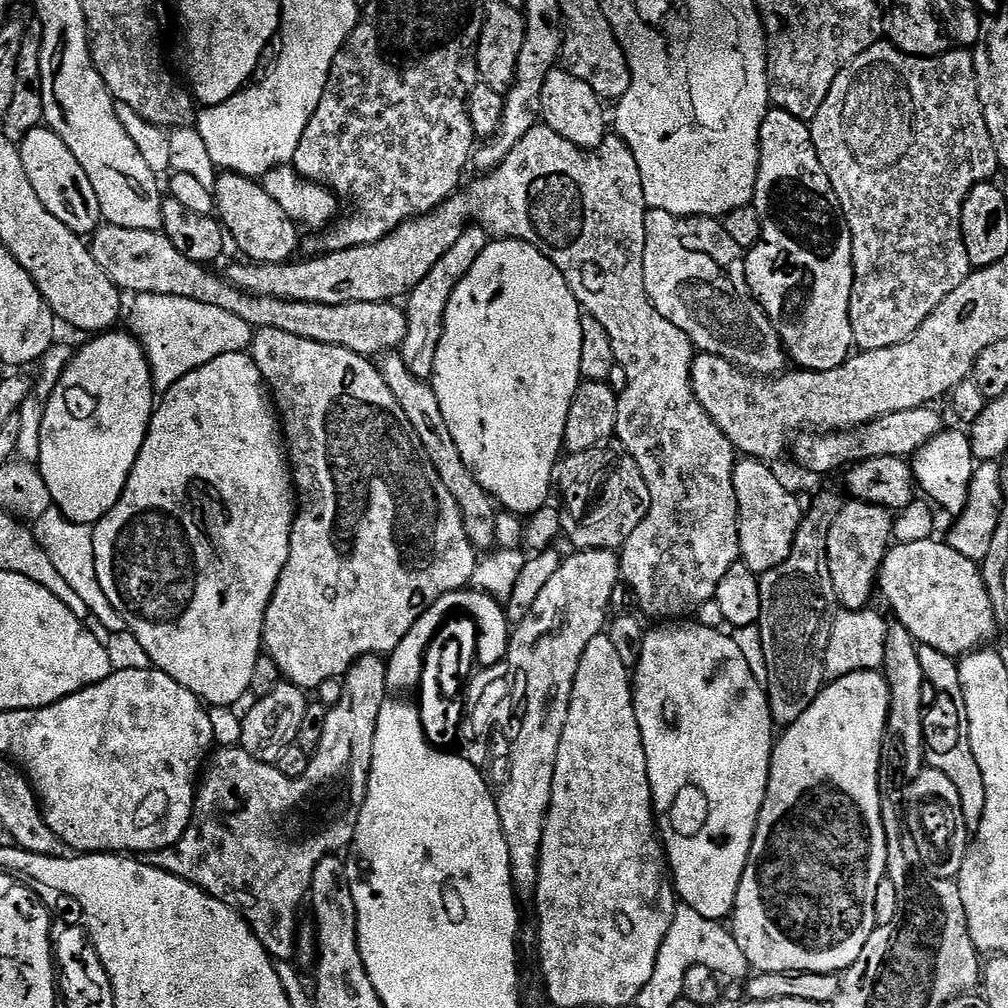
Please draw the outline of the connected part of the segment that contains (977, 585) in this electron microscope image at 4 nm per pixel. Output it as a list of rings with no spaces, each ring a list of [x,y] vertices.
[[[929,538],[927,540],[910,540],[907,542],[896,542],[889,547],[888,553],[884,556],[884,561],[880,567],[880,575],[878,577],[878,592],[884,595],[886,603],[892,607],[892,612],[896,615],[895,619],[906,630],[910,630],[910,634],[916,639],[917,645],[925,644],[934,650],[942,650],[942,654],[951,656],[953,658],[963,658],[970,652],[983,649],[996,636],[996,608],[997,605],[990,598],[988,593],[988,584],[984,581],[984,574],[981,565],[977,561],[970,558],[962,558],[962,554],[958,554],[958,550],[954,550],[946,542],[940,544],[936,538]]]

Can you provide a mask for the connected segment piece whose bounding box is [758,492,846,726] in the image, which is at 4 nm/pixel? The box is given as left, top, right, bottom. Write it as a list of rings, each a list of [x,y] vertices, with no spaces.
[[[824,492],[821,496],[814,497],[812,505],[809,508],[807,505],[806,511],[803,513],[798,526],[798,534],[794,538],[794,546],[790,550],[790,558],[786,558],[786,562],[774,566],[774,570],[763,573],[759,577],[761,614],[758,627],[762,634],[763,671],[768,672],[766,691],[772,719],[780,726],[798,722],[798,718],[802,718],[802,714],[806,714],[806,710],[810,710],[810,702],[814,702],[814,698],[818,698],[818,694],[826,683],[824,674],[826,646],[830,646],[832,621],[838,612],[834,582],[830,578],[830,566],[828,565],[828,535],[830,526],[834,526],[834,518],[838,518],[838,514],[845,506],[845,497],[841,496],[836,492]]]

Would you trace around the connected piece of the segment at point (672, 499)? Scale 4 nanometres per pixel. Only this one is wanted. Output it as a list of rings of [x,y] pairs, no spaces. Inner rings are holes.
[[[537,126],[530,129],[521,138],[518,146],[514,146],[514,150],[510,150],[510,154],[506,154],[506,158],[496,169],[476,179],[480,180],[474,181],[469,188],[467,186],[461,187],[449,200],[442,202],[434,212],[428,212],[417,220],[405,220],[404,224],[394,229],[389,236],[373,244],[363,244],[337,252],[316,254],[311,258],[304,258],[308,260],[297,259],[295,262],[287,264],[243,262],[244,264],[236,264],[229,272],[226,272],[226,278],[236,288],[240,288],[243,292],[248,292],[252,296],[269,296],[270,298],[293,300],[294,302],[314,302],[326,306],[342,306],[354,302],[378,302],[382,304],[396,302],[407,297],[408,293],[414,290],[414,286],[418,286],[418,282],[422,282],[422,278],[426,278],[426,274],[430,274],[430,270],[438,262],[438,258],[442,258],[446,254],[446,250],[450,250],[450,246],[458,240],[460,233],[473,222],[483,228],[489,237],[521,240],[537,248],[560,271],[562,278],[566,278],[566,282],[570,286],[574,298],[580,303],[581,309],[587,315],[593,316],[598,322],[602,322],[602,330],[606,330],[606,334],[610,334],[610,346],[614,346],[614,358],[619,371],[624,371],[624,380],[628,383],[624,392],[622,388],[618,396],[618,422],[616,423],[615,439],[620,440],[621,446],[624,447],[621,449],[626,455],[634,458],[634,462],[638,462],[638,470],[642,470],[642,478],[646,478],[646,486],[650,490],[650,510],[638,526],[638,530],[634,530],[634,534],[630,534],[630,538],[624,543],[624,547],[619,553],[620,575],[623,583],[625,585],[628,583],[632,587],[632,592],[636,595],[641,610],[646,615],[653,616],[656,622],[672,622],[677,618],[691,617],[698,612],[703,603],[715,597],[718,584],[725,577],[726,572],[740,560],[740,511],[738,510],[738,498],[732,481],[738,463],[738,453],[726,438],[726,434],[722,434],[722,430],[718,430],[718,426],[712,421],[710,414],[706,414],[706,410],[702,410],[702,406],[694,394],[692,389],[694,349],[690,338],[682,330],[678,330],[678,326],[674,326],[674,322],[666,322],[666,318],[654,308],[650,298],[647,297],[646,286],[643,285],[643,247],[646,246],[644,214],[646,205],[642,194],[642,174],[638,174],[638,162],[634,162],[634,154],[628,149],[626,142],[615,134],[608,134],[597,148],[589,150],[579,148],[574,142],[567,141],[566,138],[547,126]]]

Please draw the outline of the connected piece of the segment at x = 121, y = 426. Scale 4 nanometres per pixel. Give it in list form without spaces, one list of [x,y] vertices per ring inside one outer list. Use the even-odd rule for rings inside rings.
[[[109,330],[103,334],[93,335],[89,339],[92,341],[65,366],[60,381],[53,386],[52,393],[49,394],[48,400],[46,399],[46,403],[43,405],[44,417],[41,422],[40,458],[38,461],[40,475],[45,479],[47,489],[50,490],[53,505],[60,509],[61,514],[74,522],[89,526],[96,525],[115,506],[118,498],[122,498],[122,490],[134,470],[134,462],[142,450],[142,442],[146,442],[146,434],[152,421],[152,413],[158,403],[152,387],[152,367],[148,365],[148,356],[144,352],[144,348],[137,342],[135,336],[127,331],[124,331],[125,333],[118,331]]]

